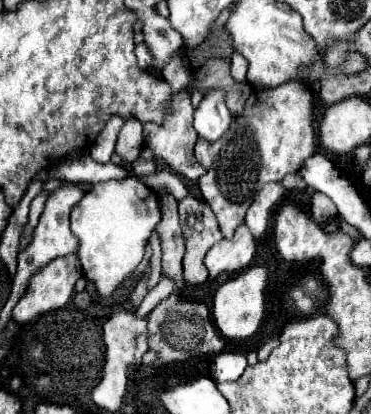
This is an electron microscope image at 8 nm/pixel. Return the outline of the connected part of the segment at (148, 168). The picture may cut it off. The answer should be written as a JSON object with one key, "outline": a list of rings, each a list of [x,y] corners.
{"outline":[[[135,160],[133,162],[133,172],[137,178],[143,178],[143,176],[151,176],[157,172],[157,166],[153,162],[141,162],[141,160]]]}

